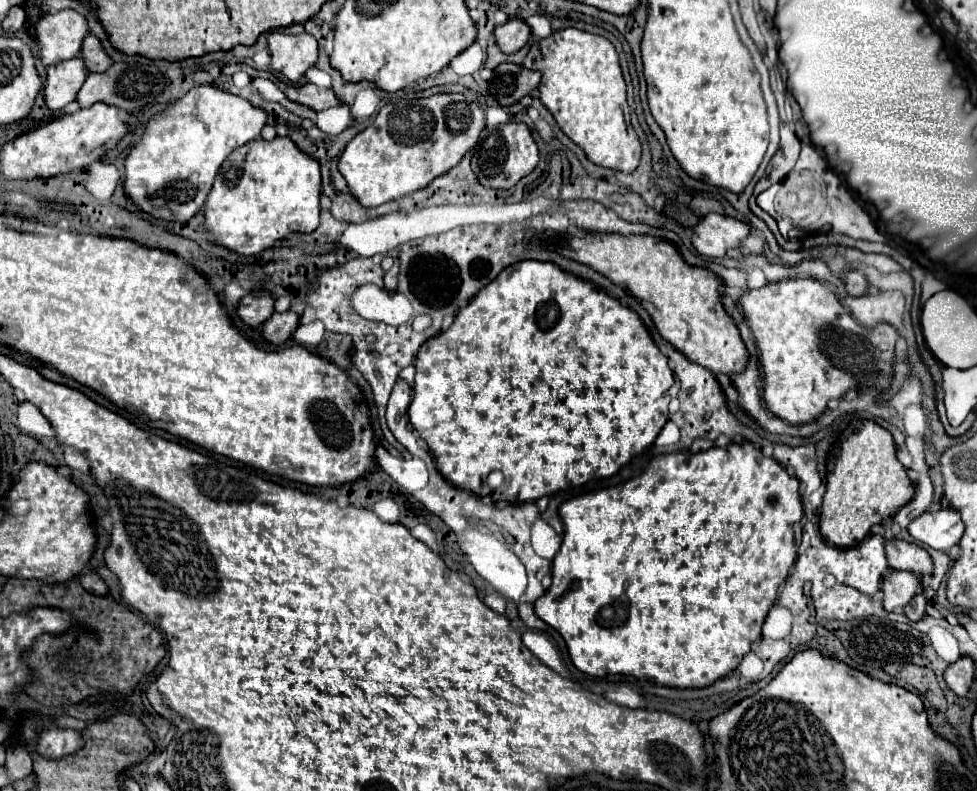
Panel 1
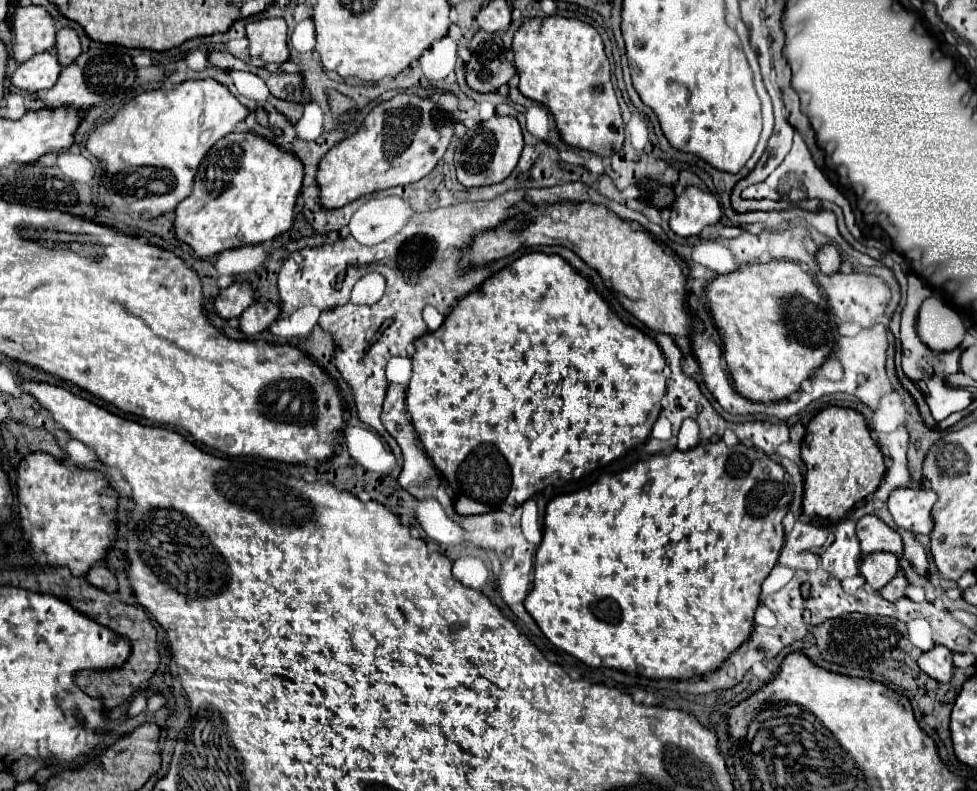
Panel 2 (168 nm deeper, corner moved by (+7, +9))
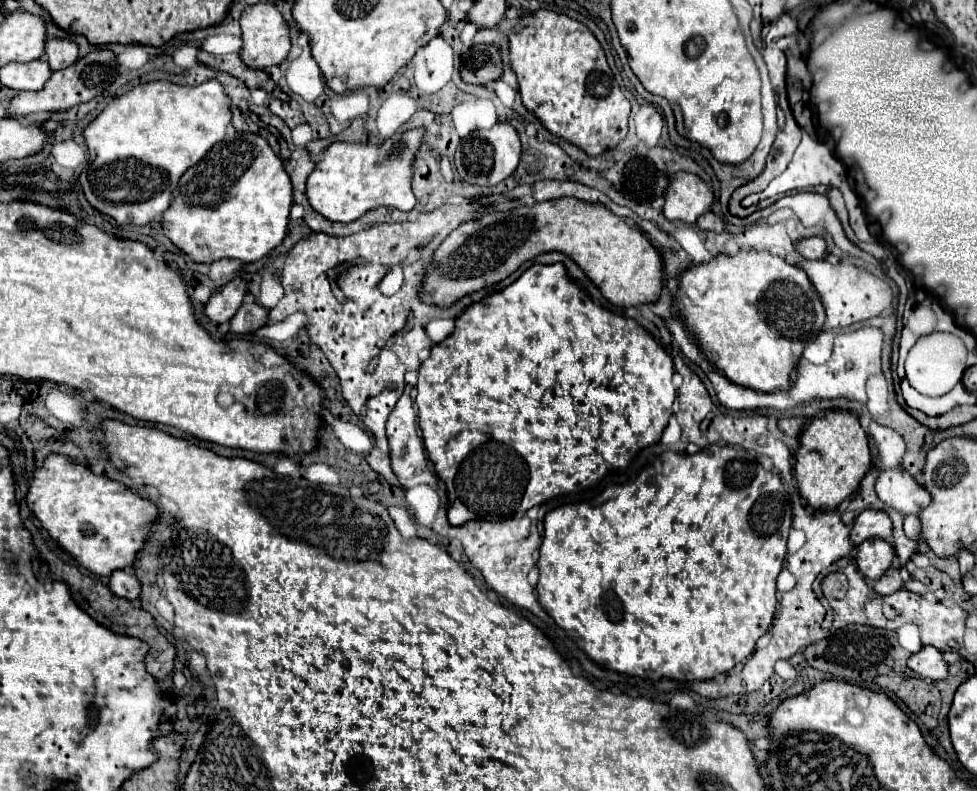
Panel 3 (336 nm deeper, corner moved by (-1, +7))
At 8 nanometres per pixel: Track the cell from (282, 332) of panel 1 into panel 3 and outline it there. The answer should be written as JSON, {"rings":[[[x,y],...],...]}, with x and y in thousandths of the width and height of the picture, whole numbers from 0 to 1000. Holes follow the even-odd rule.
{"rings":[[[252,375],[248,388],[235,406],[235,418],[244,421],[244,424],[260,421],[266,413],[270,413],[272,408],[274,408],[274,391],[266,388],[266,383],[262,383],[258,375]]]}

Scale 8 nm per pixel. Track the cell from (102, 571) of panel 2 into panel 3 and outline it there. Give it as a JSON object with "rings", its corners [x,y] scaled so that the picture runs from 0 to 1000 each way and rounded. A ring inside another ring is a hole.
{"rings":[[[121,719],[121,722],[117,722],[113,727],[111,742],[113,742],[113,747],[117,752],[133,757],[133,760],[139,760],[143,755],[143,737],[141,737],[141,732],[135,724],[125,722],[125,719]]]}

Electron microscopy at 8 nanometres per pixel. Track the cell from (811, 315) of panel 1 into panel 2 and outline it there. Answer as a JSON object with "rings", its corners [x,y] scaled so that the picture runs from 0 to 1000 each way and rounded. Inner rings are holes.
{"rings":[[[786,330],[786,332],[768,332],[768,335],[759,335],[755,338],[753,343],[749,345],[743,345],[743,348],[735,348],[731,355],[723,358],[721,360],[721,378],[723,378],[723,388],[727,391],[729,396],[729,403],[737,418],[737,426],[739,426],[739,446],[741,446],[741,456],[745,461],[745,469],[747,469],[747,477],[749,477],[749,484],[751,484],[751,492],[762,499],[764,504],[768,507],[780,507],[780,509],[788,509],[788,507],[800,507],[800,504],[807,504],[809,497],[817,494],[821,482],[825,482],[841,459],[843,454],[847,451],[847,446],[852,444],[852,439],[856,436],[856,426],[854,426],[854,398],[852,393],[847,391],[847,386],[843,383],[843,378],[839,375],[839,368],[831,353],[831,348],[827,343],[823,343],[817,332],[811,332],[811,330]]]}

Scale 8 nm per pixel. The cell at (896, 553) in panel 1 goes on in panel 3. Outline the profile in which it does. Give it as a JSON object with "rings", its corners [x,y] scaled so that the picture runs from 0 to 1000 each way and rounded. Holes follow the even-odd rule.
{"rings":[[[886,643],[876,654],[870,681],[878,692],[886,681],[895,681],[895,679],[911,686],[913,684],[913,659],[905,646]]]}

